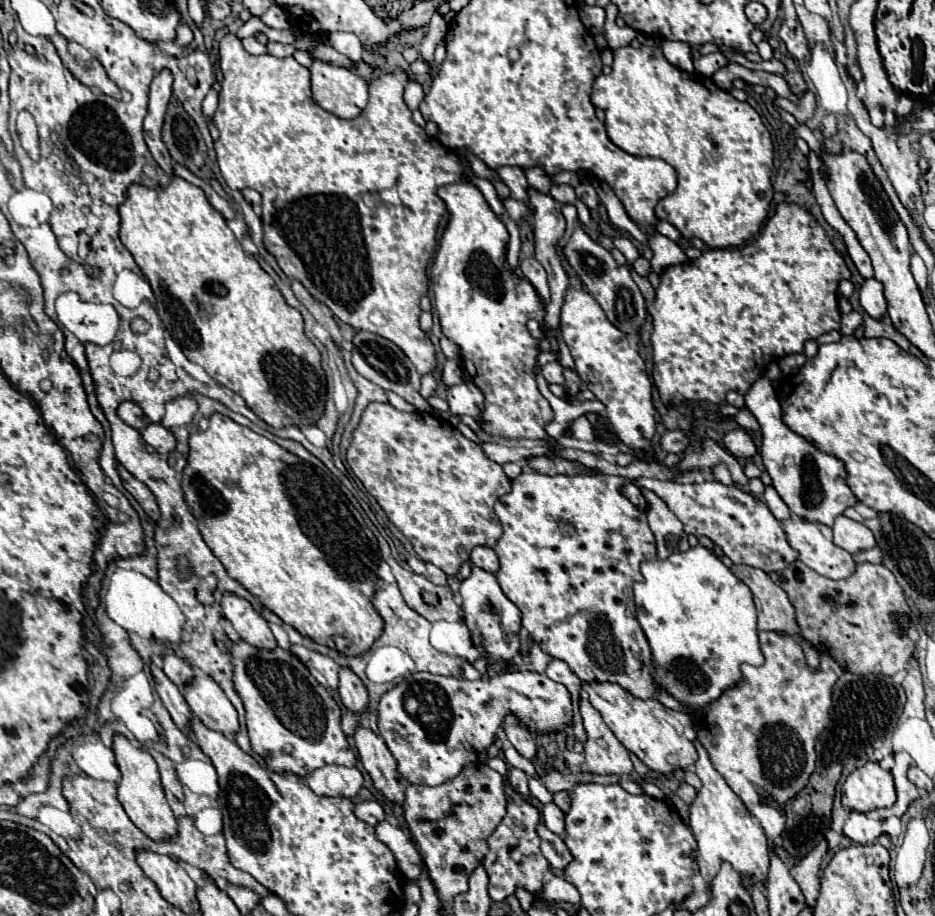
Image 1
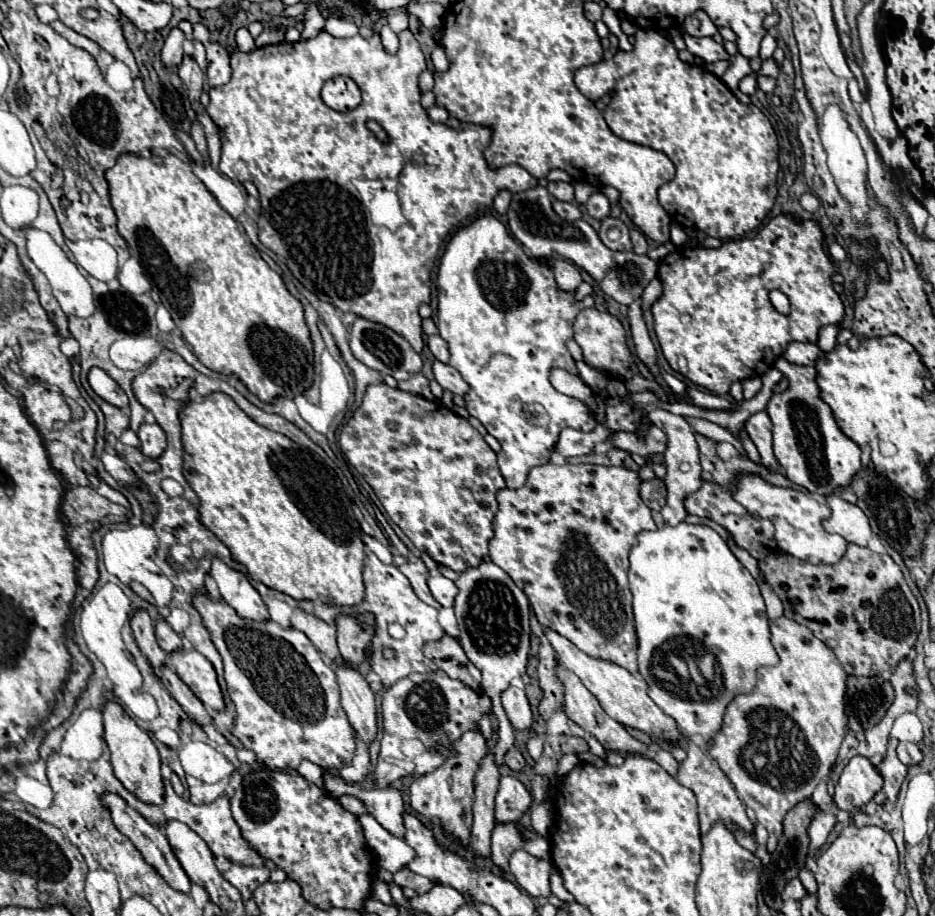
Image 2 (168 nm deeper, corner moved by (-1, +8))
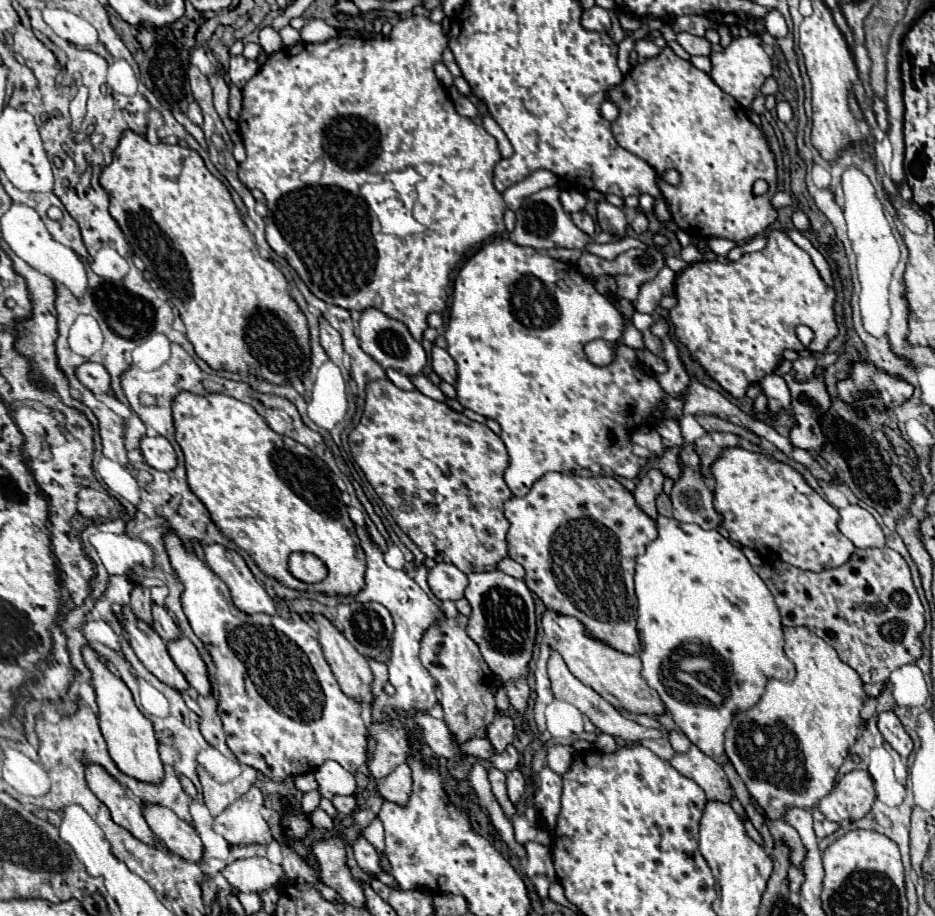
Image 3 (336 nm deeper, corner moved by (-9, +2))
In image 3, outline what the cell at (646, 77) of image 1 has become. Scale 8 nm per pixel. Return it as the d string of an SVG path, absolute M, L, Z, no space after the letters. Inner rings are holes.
M664 47L658 57L632 67L624 77L624 83L610 91L610 101L620 107L620 117L612 123L614 139L620 147L638 155L656 169L660 193L668 203L672 221L682 231L698 237L726 237L742 243L764 233L764 229L776 221L776 209L770 203L776 193L776 161L764 133L746 117L746 109L732 95L724 93L708 73L696 69L690 61L676 57L670 47ZM668 169L680 171L682 183L678 187L662 183ZM756 179L768 183L770 189L766 195L752 195Z

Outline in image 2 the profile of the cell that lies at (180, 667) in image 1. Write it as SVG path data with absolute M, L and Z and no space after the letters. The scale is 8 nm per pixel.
M158 619L158 621L156 621L156 641L158 641L158 645L160 645L166 653L172 653L172 651L182 649L182 639L180 639L180 635L176 635L176 633L172 631L172 627L170 627L164 619Z

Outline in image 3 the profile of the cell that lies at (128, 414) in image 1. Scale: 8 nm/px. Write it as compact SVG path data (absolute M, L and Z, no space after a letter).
M82 363L76 367L78 381L92 393L110 393L110 375L100 363Z

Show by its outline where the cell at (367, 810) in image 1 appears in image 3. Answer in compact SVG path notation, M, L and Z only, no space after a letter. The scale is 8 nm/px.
M336 795L336 797L332 797L332 805L336 807L338 813L350 815L356 809L356 799L354 797L344 797L344 795Z

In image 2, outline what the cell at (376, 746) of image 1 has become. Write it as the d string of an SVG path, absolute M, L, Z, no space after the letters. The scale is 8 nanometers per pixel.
M342 661L334 667L340 693L342 693L342 707L348 715L350 725L354 727L356 735L364 743L372 743L376 739L376 705L374 693L368 687L364 675L360 675L354 667L346 667Z

